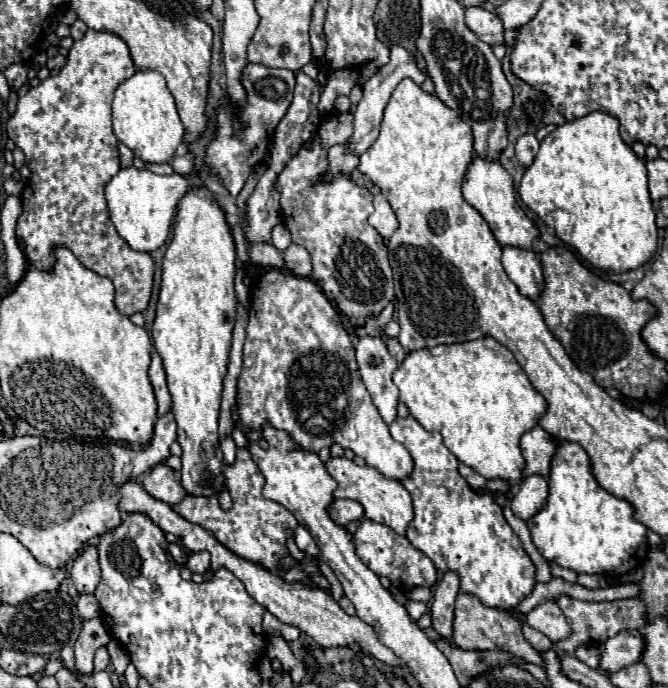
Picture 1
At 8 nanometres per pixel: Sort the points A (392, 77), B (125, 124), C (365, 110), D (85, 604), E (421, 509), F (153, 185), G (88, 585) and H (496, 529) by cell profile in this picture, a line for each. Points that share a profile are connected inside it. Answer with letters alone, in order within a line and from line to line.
A C
B
D
E H
F
G

